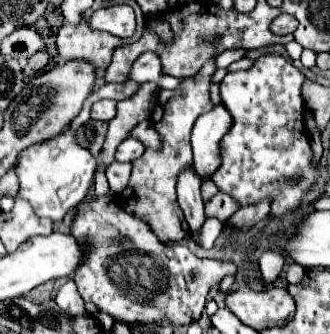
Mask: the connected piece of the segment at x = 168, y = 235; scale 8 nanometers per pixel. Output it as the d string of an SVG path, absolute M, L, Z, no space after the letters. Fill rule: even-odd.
M208 60L196 76L184 80L176 90L158 92L158 100L152 110L152 124L162 138L162 148L160 150L146 148L144 154L132 162L130 182L122 190L122 194L116 196L118 204L122 204L122 208L134 218L146 222L150 230L158 236L158 240L164 244L180 242L190 232L184 220L184 214L176 202L176 178L178 178L178 172L186 164L192 162L190 130L196 118L212 108L208 86L210 86L210 76L214 74L214 70L216 70L214 60Z

